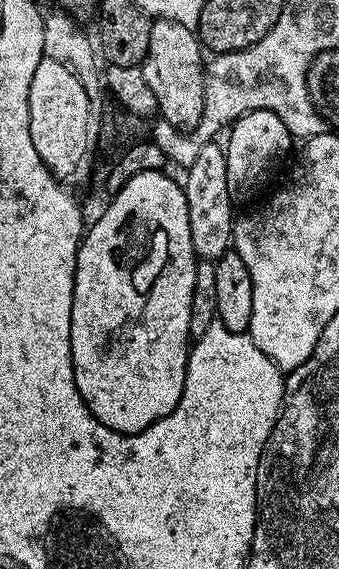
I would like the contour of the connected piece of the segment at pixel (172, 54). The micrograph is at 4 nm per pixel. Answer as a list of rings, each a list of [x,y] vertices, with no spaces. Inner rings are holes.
[[[155,18],[150,24],[148,53],[141,61],[144,81],[156,96],[157,114],[161,122],[189,132],[197,127],[206,104],[206,72],[203,48],[193,30],[178,25],[176,21]]]

